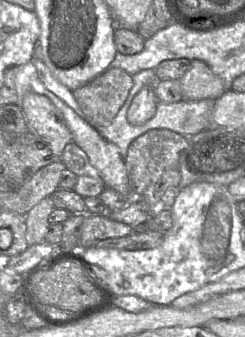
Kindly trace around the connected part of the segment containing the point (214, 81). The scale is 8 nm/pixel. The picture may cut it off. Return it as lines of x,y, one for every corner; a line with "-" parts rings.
201,60
190,62
180,84
183,99
188,101
216,100
226,92
223,81

